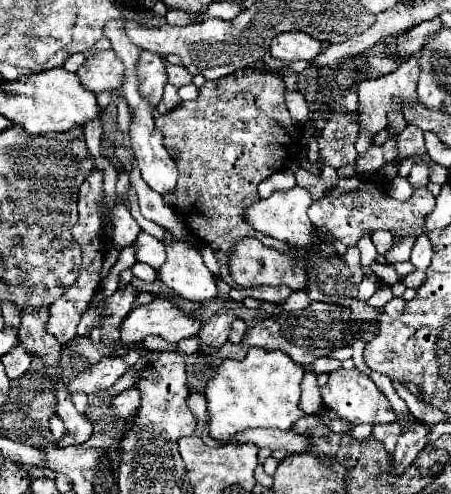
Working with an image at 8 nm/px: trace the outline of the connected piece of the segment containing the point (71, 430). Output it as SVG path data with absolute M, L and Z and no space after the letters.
M55 385L55 395L57 395L57 413L65 423L65 437L57 443L59 447L69 447L69 445L81 445L85 443L91 433L93 433L93 423L81 415L75 405L71 403L71 395L63 385Z

